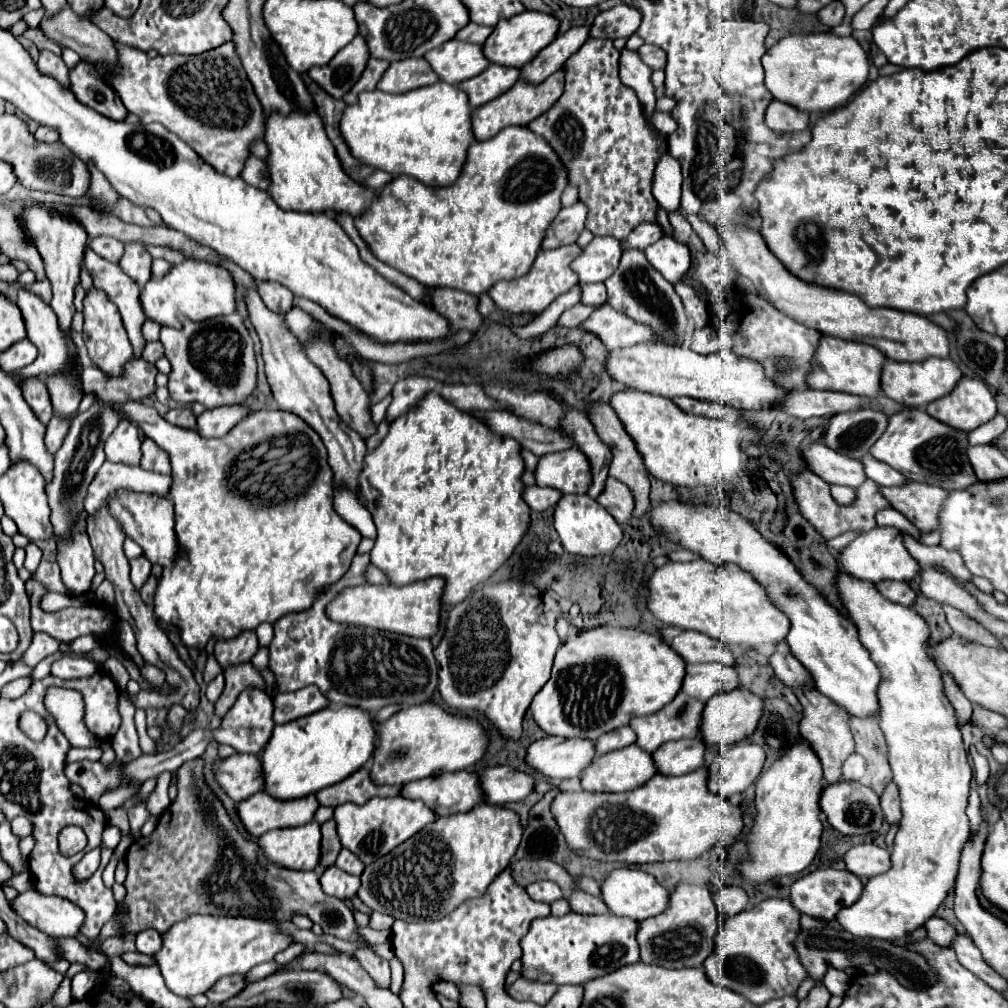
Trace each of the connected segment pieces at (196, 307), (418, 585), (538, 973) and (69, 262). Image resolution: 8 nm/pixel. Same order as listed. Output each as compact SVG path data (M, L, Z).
M184 260L172 266L172 270L164 278L150 278L140 294L140 302L148 318L156 320L162 326L180 328L184 318L202 322L208 318L236 312L236 282L232 274L222 266L210 262Z
M426 578L420 582L412 582L406 586L376 586L364 584L342 590L332 604L328 604L326 614L334 622L346 622L356 626L380 628L396 634L406 634L414 638L432 638L438 632L440 624L440 594L444 594L444 578Z
M566 914L562 918L546 916L536 918L530 924L528 934L520 940L522 946L522 978L552 982L552 984L586 984L588 980L600 978L620 966L634 964L640 960L636 942L638 924L630 918L614 914L606 916L582 916Z
M30 208L28 212L22 214L24 226L28 228L28 234L32 236L32 240L36 242L36 248L40 252L40 256L44 258L44 266L46 266L46 276L52 282L52 302L50 306L54 308L56 316L58 316L58 324L60 330L64 332L64 336L68 340L72 340L72 316L76 312L74 308L74 286L80 280L80 264L84 258L84 248L86 248L86 232L80 224L76 224L74 220L66 220L62 216L56 216L52 212L44 212L42 208Z

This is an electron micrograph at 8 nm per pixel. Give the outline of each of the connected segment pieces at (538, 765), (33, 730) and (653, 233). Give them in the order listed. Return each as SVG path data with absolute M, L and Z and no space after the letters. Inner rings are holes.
M546 736L532 742L526 750L526 764L550 780L580 776L594 758L592 740L572 740Z
M24 712L22 718L20 718L20 724L24 728L24 732L34 738L34 740L40 740L40 736L44 736L44 728L46 728L46 722L34 714L34 712Z
M640 224L636 226L636 230L626 238L626 242L622 242L622 246L630 246L630 248L638 248L644 250L648 244L654 244L656 240L660 240L664 236L662 226L656 224Z

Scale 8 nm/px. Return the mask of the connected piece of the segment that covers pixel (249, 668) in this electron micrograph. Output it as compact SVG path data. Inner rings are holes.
M252 662L236 664L236 668L224 668L224 678L226 678L226 688L216 702L216 714L218 716L224 716L230 710L230 706L236 702L238 694L244 688L248 688L248 686L264 688L264 680L258 674L258 670L252 666Z

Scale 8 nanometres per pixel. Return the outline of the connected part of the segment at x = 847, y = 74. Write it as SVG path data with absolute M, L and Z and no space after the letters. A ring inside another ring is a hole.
M792 34L778 40L764 56L764 84L776 100L804 112L826 112L844 106L850 96L868 80L868 54L852 38L822 34Z

